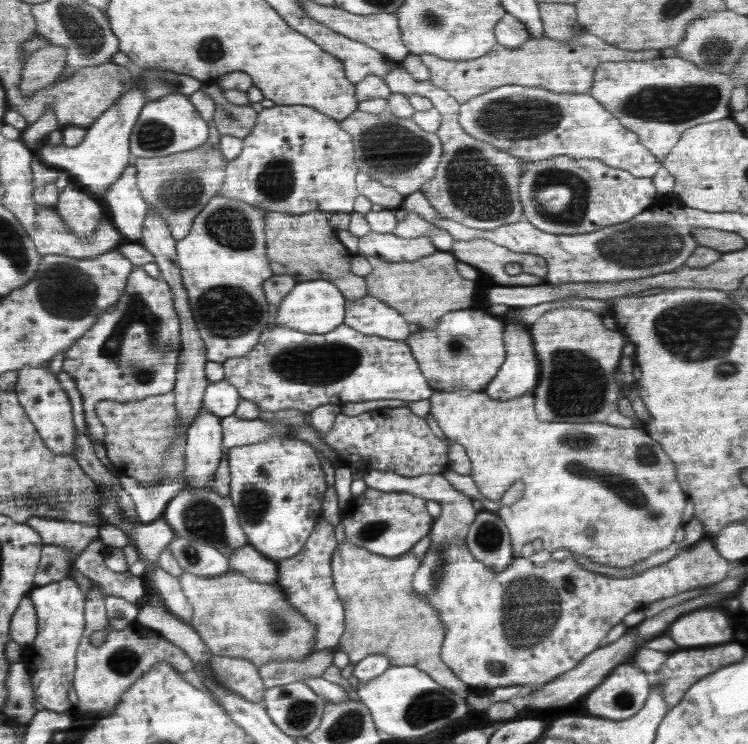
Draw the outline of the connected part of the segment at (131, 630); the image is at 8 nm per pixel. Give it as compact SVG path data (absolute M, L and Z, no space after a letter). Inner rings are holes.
M94 586L85 597L85 630L77 648L73 678L73 687L78 697L77 707L80 712L94 714L93 718L106 718L120 704L124 692L158 662L168 662L188 684L208 692L212 700L221 705L218 697L204 685L202 676L197 672L192 659L182 649L161 637L160 634L141 626L137 620L134 620L133 624L125 630L111 630L108 627L106 613L104 594ZM104 630L108 630L104 642L100 646L92 644L90 636L94 632L104 632Z

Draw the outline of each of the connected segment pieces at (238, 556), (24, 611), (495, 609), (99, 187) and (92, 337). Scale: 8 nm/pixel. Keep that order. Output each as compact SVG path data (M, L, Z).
M250 544L244 548L233 550L230 569L240 571L246 577L261 583L276 584L278 579L278 563L269 557L264 557Z
M30 597L23 598L22 604L11 618L10 640L25 648L34 642L38 635L37 631L38 617L36 617L32 599Z
M369 470L364 474L363 480L368 487L374 490L386 493L409 493L414 496L420 496L420 498L424 498L426 501L436 501L440 506L440 515L433 520L428 535L432 541L430 541L430 547L428 547L424 559L421 561L420 567L416 570L416 573L414 573L414 578L412 579L412 590L414 590L420 598L424 598L432 608L436 608L436 612L438 612L438 618L440 618L440 622L445 631L445 638L440 651L442 662L444 662L444 664L446 664L446 666L448 666L448 668L450 668L450 670L452 670L462 682L465 682L467 685L470 684L470 686L474 686L474 688L482 688L482 690L484 690L484 688L490 688L490 692L499 686L520 684L534 686L534 688L538 689L538 686L542 686L542 684L554 680L558 675L572 670L572 668L580 664L580 661L587 657L588 654L598 649L602 639L606 638L608 632L616 626L616 624L621 624L626 614L630 614L633 610L644 609L647 604L656 602L656 600L662 600L662 598L670 598L670 596L676 596L676 594L682 594L682 592L694 590L694 588L704 588L704 586L710 586L710 584L718 584L718 582L722 582L722 580L727 577L726 572L728 571L728 568L730 568L730 564L727 564L727 561L722 558L722 556L719 556L714 544L710 540L704 539L700 542L696 542L696 544L693 544L688 548L689 550L684 550L669 562L650 568L633 578L609 578L600 573L588 572L588 570L580 567L575 562L575 557L569 557L562 561L551 559L539 566L530 562L529 558L520 557L515 558L513 564L510 564L505 570L494 572L489 570L478 560L475 560L466 546L466 536L478 514L473 506L473 498L462 494L462 492L458 492L458 490L450 485L450 482L445 479L441 473L420 475L417 477L405 477L396 474L394 471Z
M132 85L128 93L116 100L116 103L108 107L108 110L100 114L100 117L86 128L84 140L78 146L74 148L64 145L52 146L45 142L34 151L34 156L54 169L64 168L64 171L74 172L74 177L80 180L82 186L90 188L96 194L107 196L108 187L118 180L126 165L132 162L129 138L140 110L147 103L144 94L145 88Z
M135 266L118 302L106 309L72 348L64 352L61 370L76 379L84 405L86 436L90 440L105 444L105 428L96 415L98 402L136 402L174 390L178 356L182 350L180 319L174 309L174 298L164 279L152 278L144 268Z

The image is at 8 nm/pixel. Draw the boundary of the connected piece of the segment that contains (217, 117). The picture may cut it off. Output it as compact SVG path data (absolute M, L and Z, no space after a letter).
M202 86L201 90L208 95L215 104L214 124L221 135L246 138L256 124L258 113L250 104L238 106L228 102L223 90L218 86Z

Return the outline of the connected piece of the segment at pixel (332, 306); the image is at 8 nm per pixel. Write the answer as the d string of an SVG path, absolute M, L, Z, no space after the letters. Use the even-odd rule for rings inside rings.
M322 278L295 283L294 289L278 304L276 325L305 333L326 334L344 322L346 299L332 282Z

